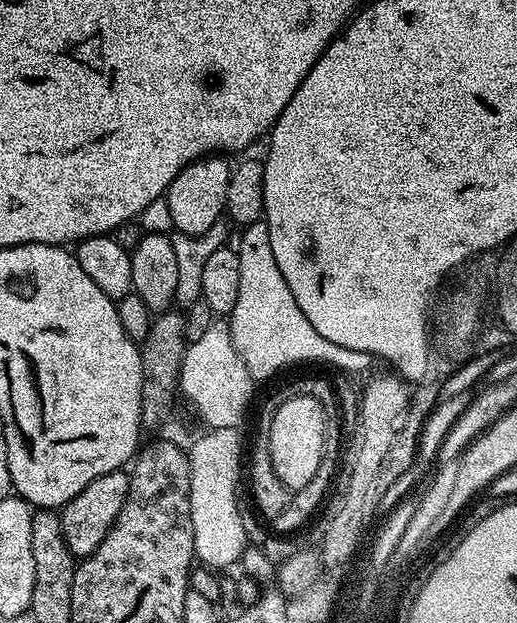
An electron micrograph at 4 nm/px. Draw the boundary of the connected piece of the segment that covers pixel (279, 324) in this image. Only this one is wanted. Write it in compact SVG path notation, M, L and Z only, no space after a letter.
M264 219L244 226L240 232L241 238L237 242L235 241L235 248L239 255L239 299L235 299L235 307L232 313L228 314L227 324L231 331L231 339L235 343L235 351L239 351L239 359L243 359L243 363L247 363L247 371L253 376L254 382L261 383L268 377L275 376L280 369L285 369L288 365L297 365L300 361L322 361L323 364L334 365L335 368L342 369L345 373L363 372L371 364L369 354L351 351L347 347L339 347L339 343L331 343L331 339L323 339L323 335L319 335L319 331L315 331L315 327L311 327L311 323L307 323L307 315L303 315L303 311L299 311L299 303L295 303L295 295L291 295L291 287L287 287L287 279L283 279L283 271L279 271L279 263L275 263L275 254L271 251L271 231Z

